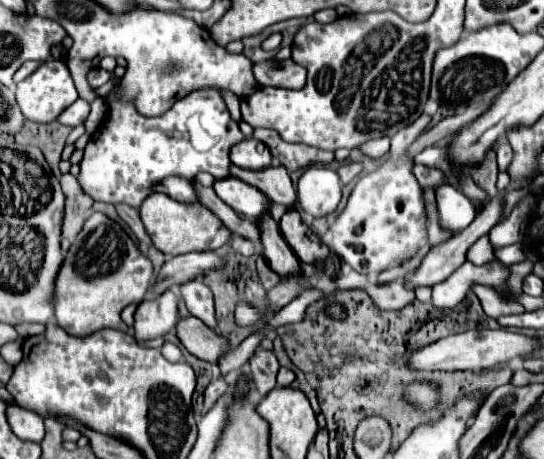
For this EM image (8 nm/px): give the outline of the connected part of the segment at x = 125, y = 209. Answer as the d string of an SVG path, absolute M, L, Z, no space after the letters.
M115 204L115 208L117 208L119 218L121 218L121 220L133 230L133 234L139 238L141 246L147 246L147 244L149 244L149 238L147 238L145 230L143 230L143 224L141 224L141 220L139 220L139 212L137 212L135 208L127 206L127 204Z

